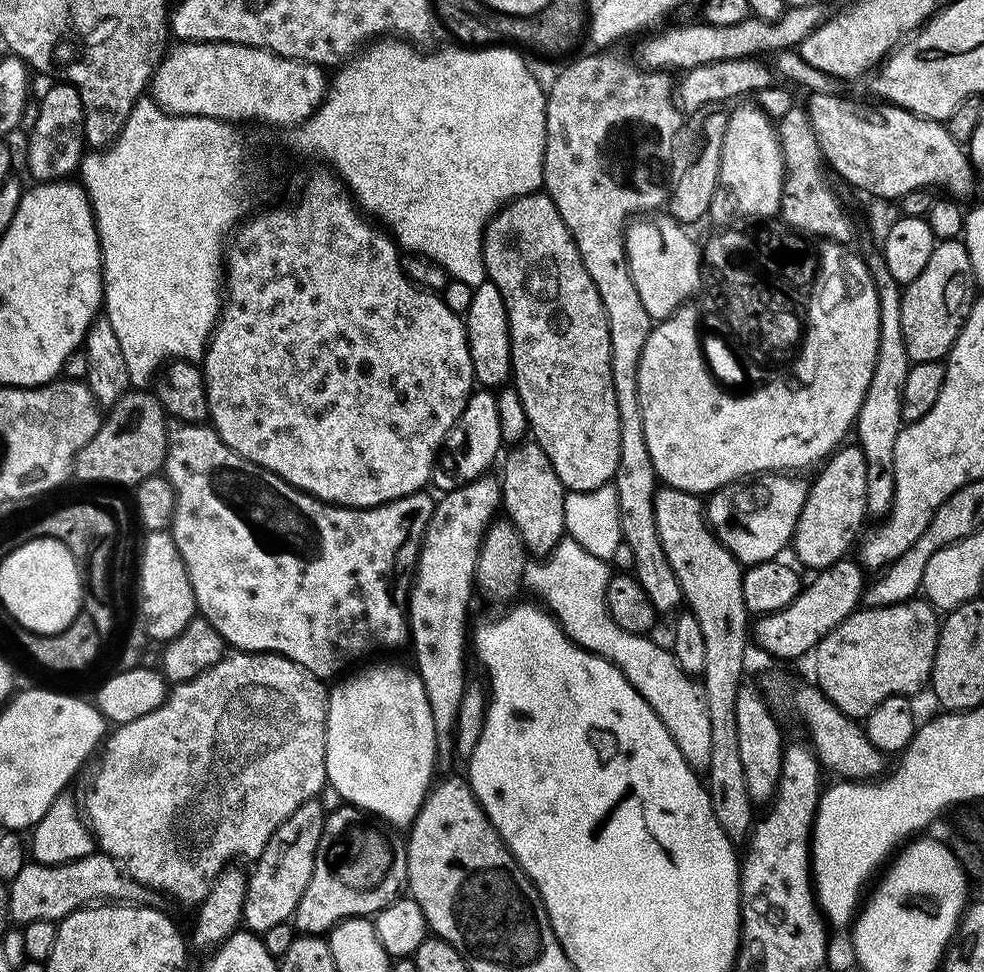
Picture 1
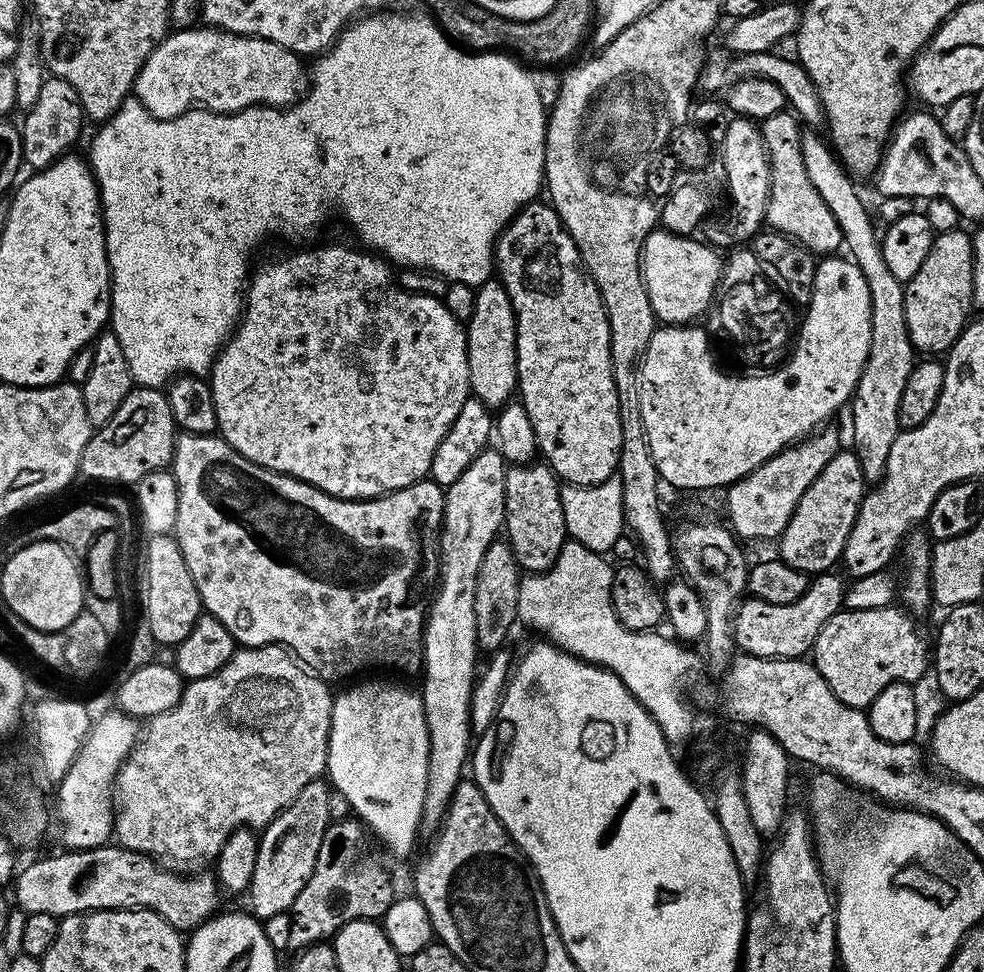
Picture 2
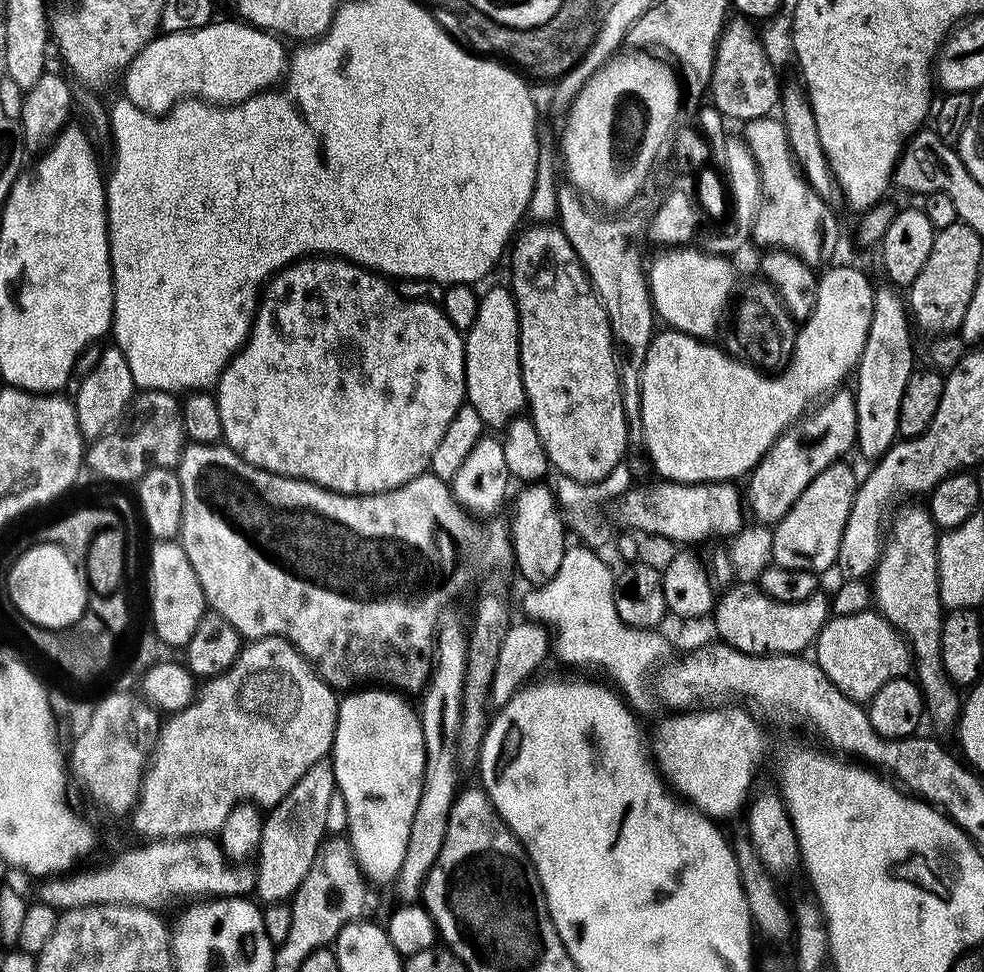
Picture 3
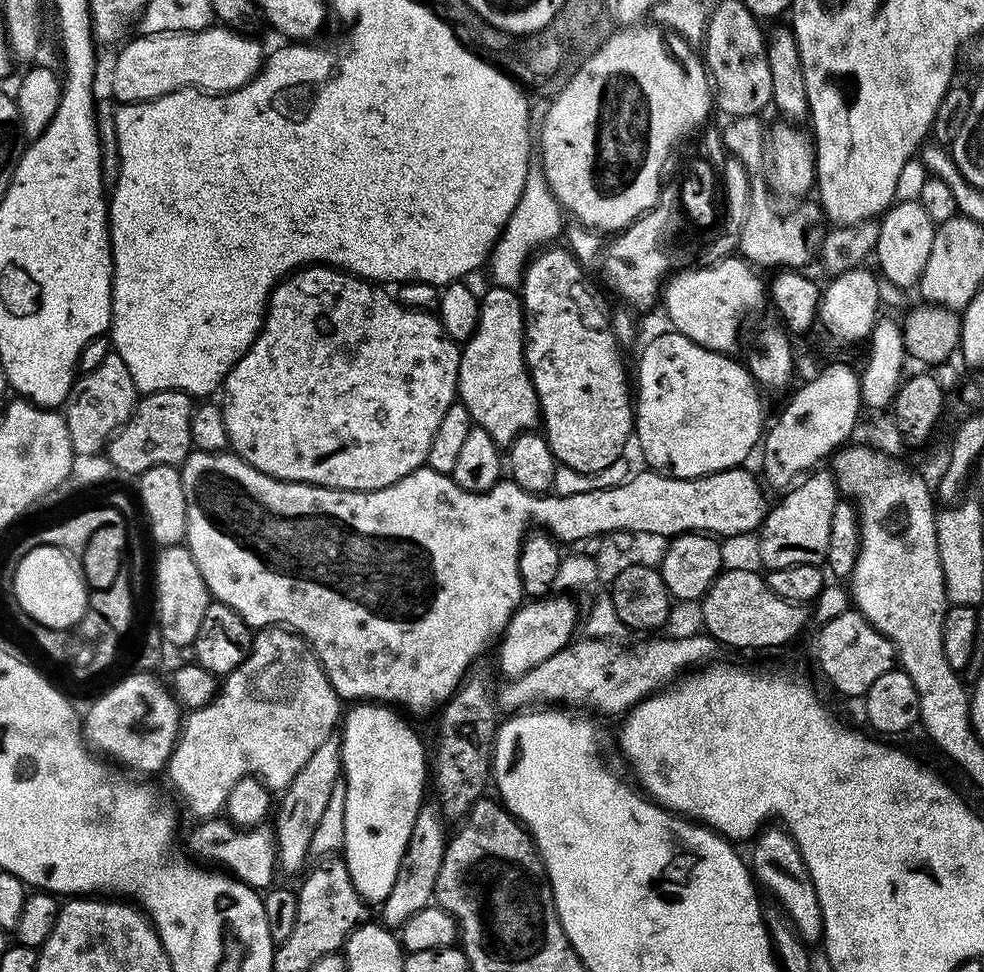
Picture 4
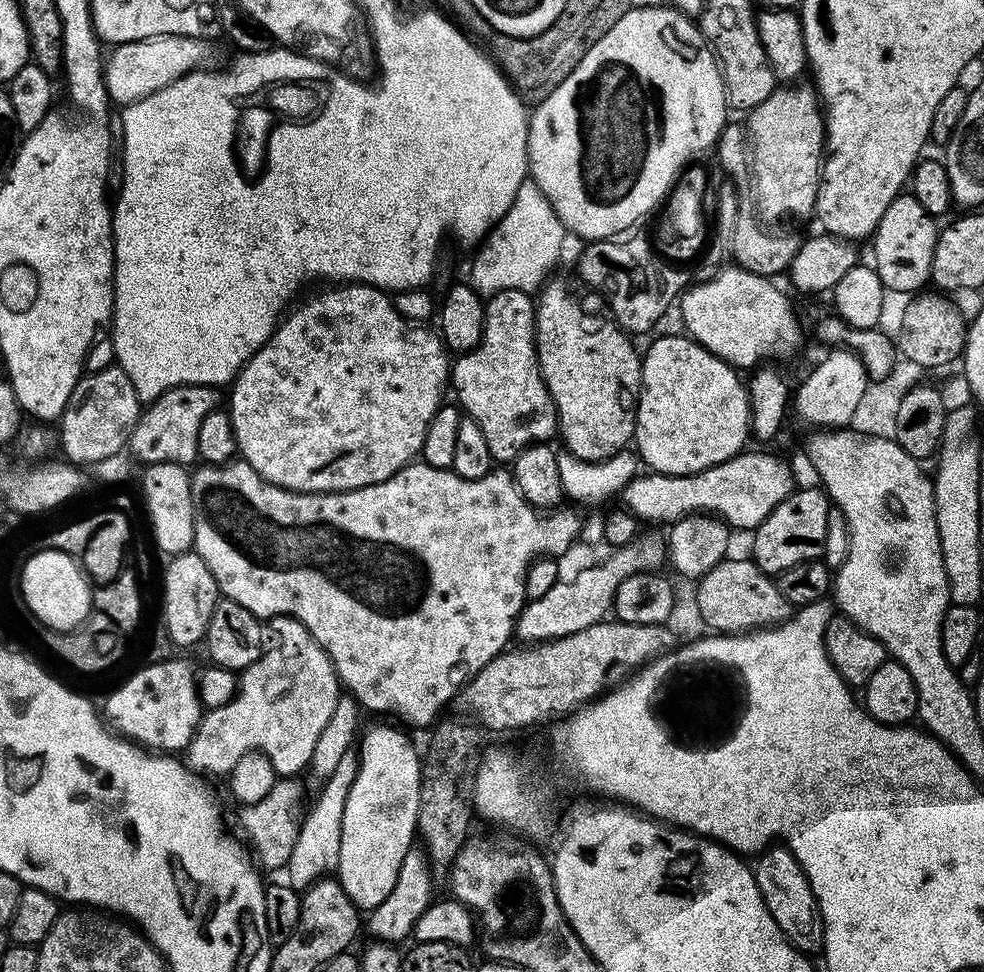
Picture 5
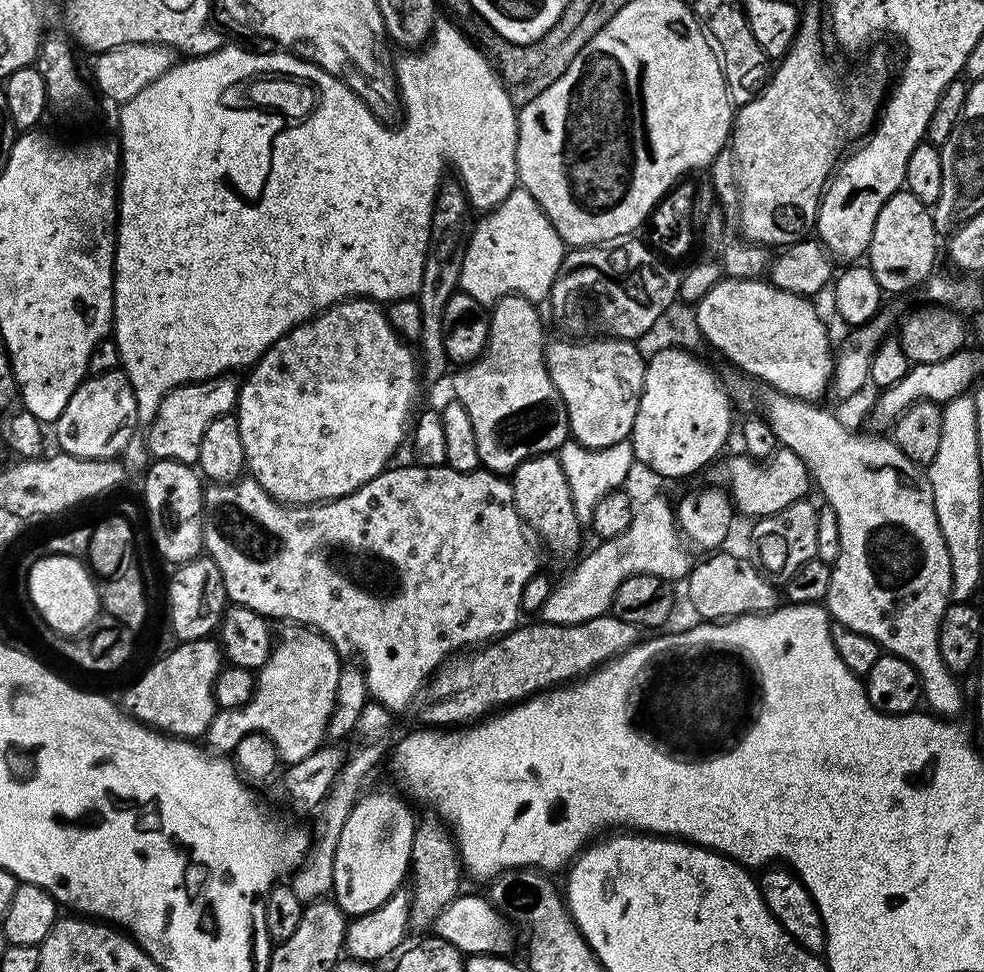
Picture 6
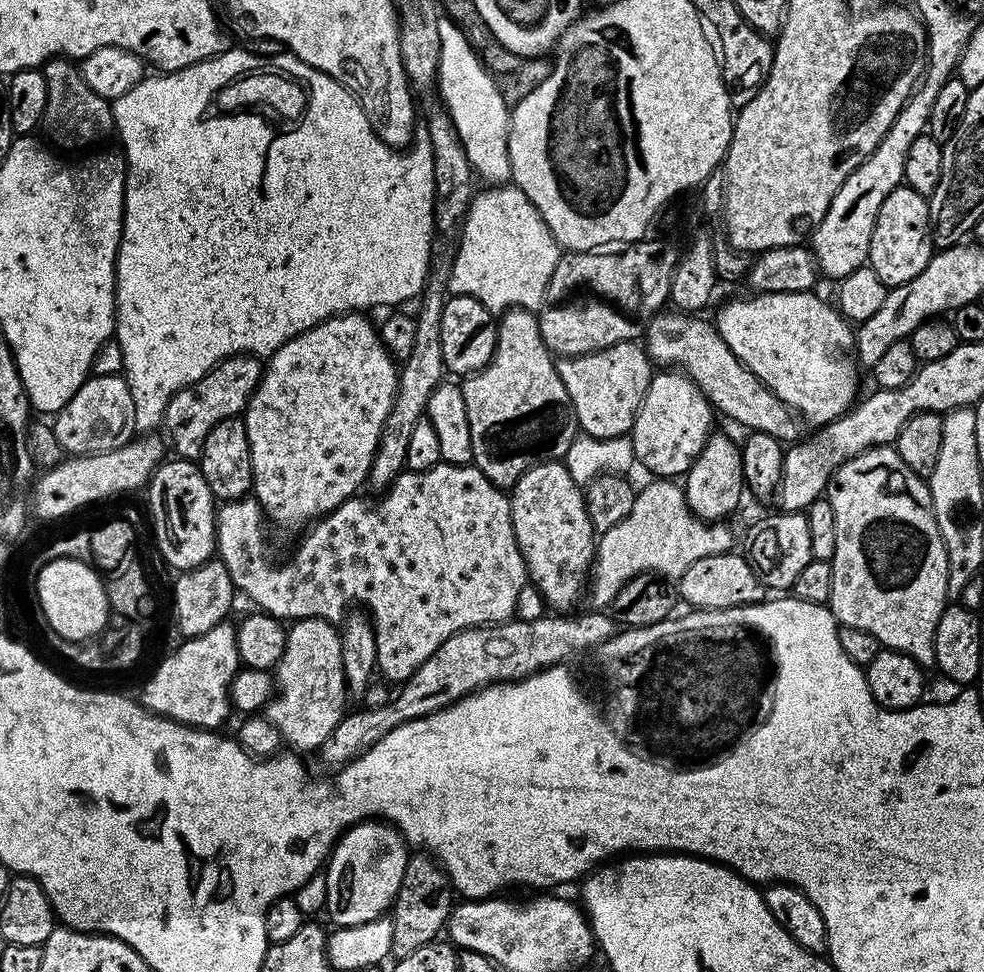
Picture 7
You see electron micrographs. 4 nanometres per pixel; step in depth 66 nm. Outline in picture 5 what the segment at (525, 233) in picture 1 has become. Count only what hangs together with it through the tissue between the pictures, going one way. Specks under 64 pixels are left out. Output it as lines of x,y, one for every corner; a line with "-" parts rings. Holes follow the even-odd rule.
549,279
539,289
535,306
536,357
540,377
556,403
563,447
590,463
616,456
633,443
636,435
641,353
636,353
628,341
629,333
615,320
587,312
564,280

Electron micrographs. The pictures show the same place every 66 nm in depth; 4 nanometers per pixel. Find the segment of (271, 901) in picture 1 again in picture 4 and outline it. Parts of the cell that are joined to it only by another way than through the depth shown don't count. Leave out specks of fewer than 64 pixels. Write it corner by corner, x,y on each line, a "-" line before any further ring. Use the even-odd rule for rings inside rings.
339,735
328,736
326,742
322,742
322,746
314,750
314,755
308,759
306,766
302,766
302,770
294,774
294,782
290,782
290,786
283,789
281,796
284,797
281,800
279,797
278,807
274,812
274,818
276,816
274,831
276,833
276,863
281,873
300,871
303,873
309,863
309,848
311,838
314,837
314,830
317,829
318,822
321,821
322,814
329,805
334,784
342,780
340,741

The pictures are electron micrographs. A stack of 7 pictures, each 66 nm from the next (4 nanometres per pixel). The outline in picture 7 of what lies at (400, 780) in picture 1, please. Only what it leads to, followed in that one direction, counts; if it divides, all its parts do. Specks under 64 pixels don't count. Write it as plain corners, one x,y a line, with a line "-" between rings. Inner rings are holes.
365,820
352,825
337,840
332,855
326,861
326,871
323,873
326,880
326,915
328,914
333,920
331,923
337,928
349,928
385,915
391,909
392,902
398,894
409,855
409,845
405,844
404,837
391,824

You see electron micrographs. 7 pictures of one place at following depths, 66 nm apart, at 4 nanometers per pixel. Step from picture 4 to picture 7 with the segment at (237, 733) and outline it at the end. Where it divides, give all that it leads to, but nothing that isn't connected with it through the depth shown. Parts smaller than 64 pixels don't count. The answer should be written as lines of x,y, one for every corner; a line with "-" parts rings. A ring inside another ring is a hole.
311,616
305,620
295,621
287,629
286,650
282,652
282,658
276,663
274,669
274,695
272,701
267,704
266,715
268,721
280,732
281,741
288,744
289,749
297,753
315,753
330,738
332,731
340,725
340,721
346,715
344,703
349,703
350,697
346,678
342,668
342,642
337,625
331,620
319,620

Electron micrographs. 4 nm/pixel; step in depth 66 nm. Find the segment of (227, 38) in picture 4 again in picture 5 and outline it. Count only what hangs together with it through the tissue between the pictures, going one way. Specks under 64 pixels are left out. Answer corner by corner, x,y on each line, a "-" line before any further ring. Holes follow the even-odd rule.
166,34
165,36
151,36
138,42
126,42
117,44
107,53
106,63
104,65
104,85
108,91
109,101
113,105
127,106
162,90
162,86
170,86
178,78
186,74
203,69
204,64
212,56
212,48
208,45
207,39
198,36
175,36

